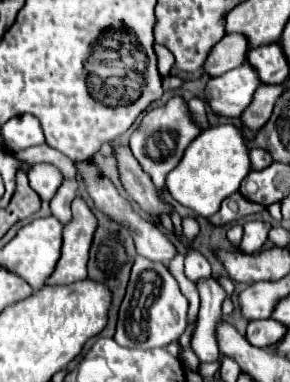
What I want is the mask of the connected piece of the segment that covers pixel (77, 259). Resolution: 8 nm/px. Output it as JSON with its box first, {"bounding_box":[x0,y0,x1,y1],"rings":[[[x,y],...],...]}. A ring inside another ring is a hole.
{"bounding_box":[46,198,98,284],"rings":[[[80,198],[72,202],[72,220],[64,226],[62,256],[54,274],[46,284],[70,284],[86,278],[88,250],[92,246],[92,234],[96,232],[98,218]]]}

